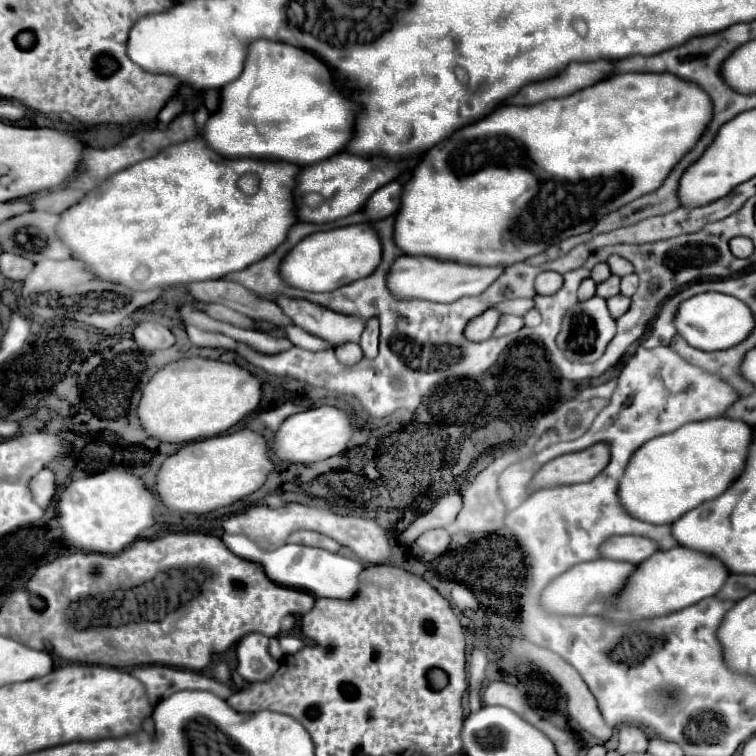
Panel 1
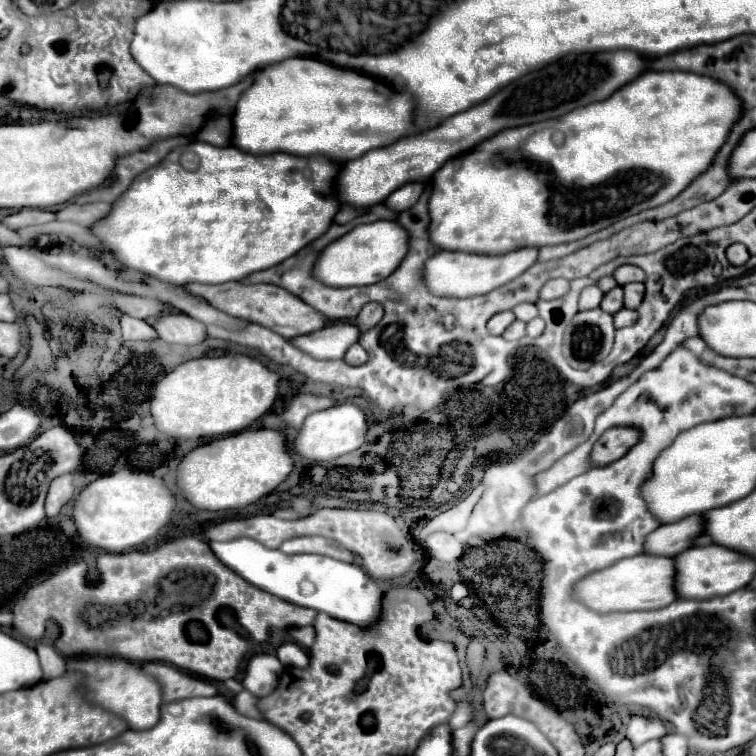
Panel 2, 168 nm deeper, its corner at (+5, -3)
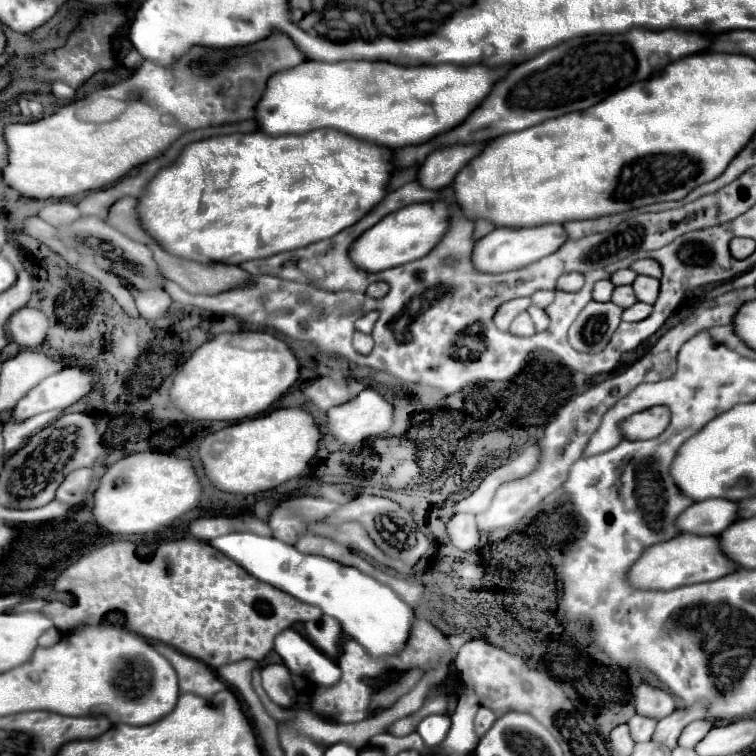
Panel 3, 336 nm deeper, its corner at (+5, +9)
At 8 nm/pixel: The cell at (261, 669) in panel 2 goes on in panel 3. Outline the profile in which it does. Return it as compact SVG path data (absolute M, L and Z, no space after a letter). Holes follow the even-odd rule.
M270 664L262 668L262 688L270 696L270 700L280 708L290 708L296 700L296 692L290 680L290 670L284 664Z

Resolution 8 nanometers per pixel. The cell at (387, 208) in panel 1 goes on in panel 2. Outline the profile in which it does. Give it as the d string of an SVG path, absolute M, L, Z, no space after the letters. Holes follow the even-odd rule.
M420 182L404 184L396 192L392 192L392 196L388 196L388 200L384 200L384 206L390 208L390 210L394 210L394 212L408 210L420 198L422 190L424 190L424 184L420 184Z

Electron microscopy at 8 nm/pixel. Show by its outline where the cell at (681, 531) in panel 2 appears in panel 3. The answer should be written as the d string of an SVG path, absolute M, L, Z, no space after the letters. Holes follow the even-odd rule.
M710 498L694 502L684 514L680 514L676 524L682 532L692 532L700 536L718 536L736 518L738 518L738 502Z

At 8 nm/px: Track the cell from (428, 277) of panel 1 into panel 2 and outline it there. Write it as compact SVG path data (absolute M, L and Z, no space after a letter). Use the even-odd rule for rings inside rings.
M520 248L516 252L508 252L504 256L476 256L466 252L436 252L424 262L422 278L430 294L448 296L448 298L472 298L480 294L488 294L494 288L514 280L524 270L528 270L538 256L538 248Z

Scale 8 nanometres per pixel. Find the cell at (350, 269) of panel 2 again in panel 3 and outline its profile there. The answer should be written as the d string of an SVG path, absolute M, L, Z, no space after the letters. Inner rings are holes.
M424 202L410 204L398 212L388 214L376 226L366 230L350 248L350 258L356 266L366 272L380 272L392 266L400 266L404 262L420 260L420 256L432 252L436 242L444 238L444 232L450 228L450 212L444 202Z

